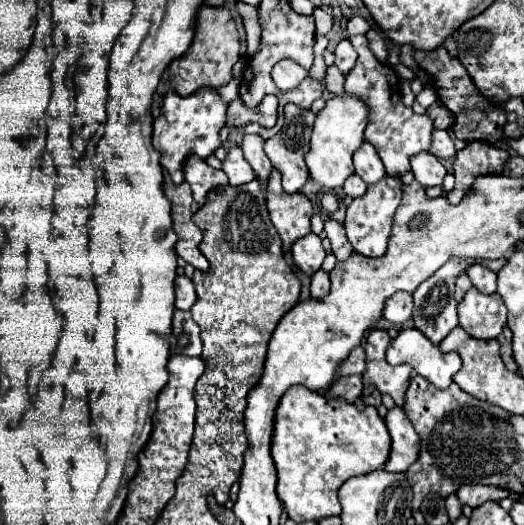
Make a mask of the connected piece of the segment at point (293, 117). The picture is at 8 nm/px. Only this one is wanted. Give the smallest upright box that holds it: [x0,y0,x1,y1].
[265,104,315,194]

